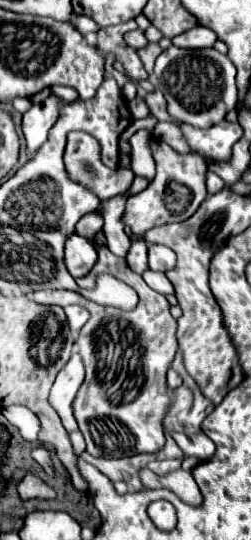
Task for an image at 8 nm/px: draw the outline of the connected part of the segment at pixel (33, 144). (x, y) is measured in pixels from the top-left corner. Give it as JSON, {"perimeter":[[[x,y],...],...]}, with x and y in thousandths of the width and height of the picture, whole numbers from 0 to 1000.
{"perimeter":[[[203,174],[171,193],[131,193],[124,204],[92,211],[92,244],[116,289],[131,289],[179,267],[195,241],[235,219],[235,200],[243,200],[243,181]]]}

